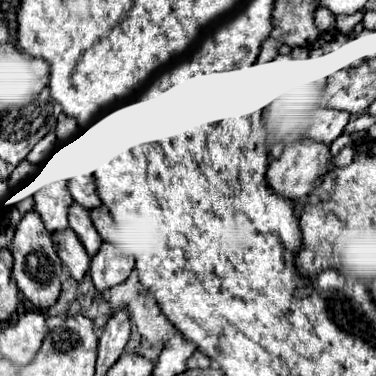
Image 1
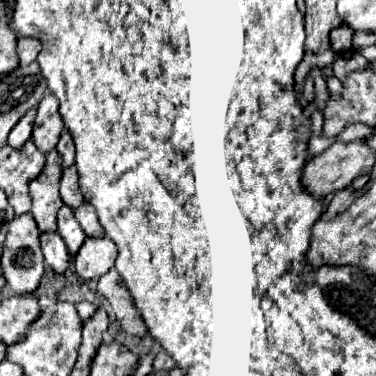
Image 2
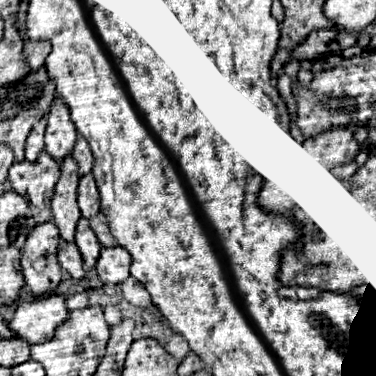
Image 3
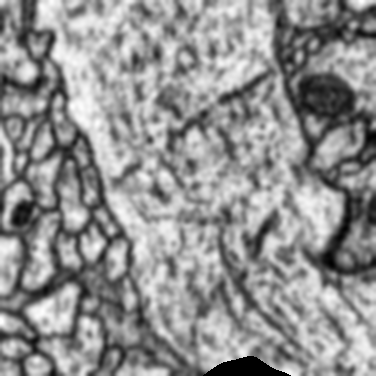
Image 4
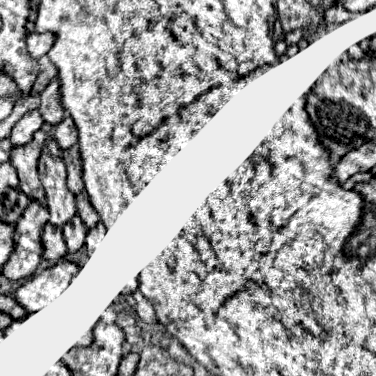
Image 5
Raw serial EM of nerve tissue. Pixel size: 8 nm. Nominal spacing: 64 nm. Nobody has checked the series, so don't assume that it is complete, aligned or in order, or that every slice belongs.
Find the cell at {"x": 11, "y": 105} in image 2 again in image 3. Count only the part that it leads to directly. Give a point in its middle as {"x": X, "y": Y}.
{"x": 18, "y": 106}

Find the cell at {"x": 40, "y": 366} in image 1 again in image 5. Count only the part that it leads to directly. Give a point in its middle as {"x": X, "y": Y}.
{"x": 94, "y": 368}

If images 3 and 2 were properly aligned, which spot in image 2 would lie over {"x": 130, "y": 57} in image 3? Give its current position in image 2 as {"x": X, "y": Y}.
{"x": 136, "y": 36}

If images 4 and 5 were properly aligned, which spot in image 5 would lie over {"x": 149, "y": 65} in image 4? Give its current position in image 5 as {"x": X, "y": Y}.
{"x": 144, "y": 59}

